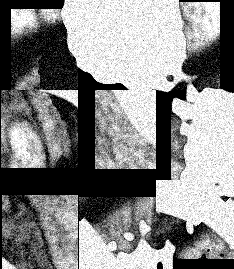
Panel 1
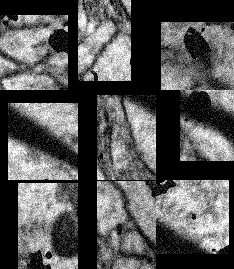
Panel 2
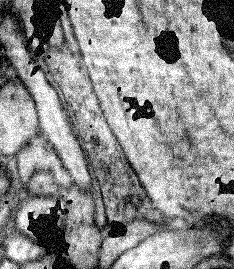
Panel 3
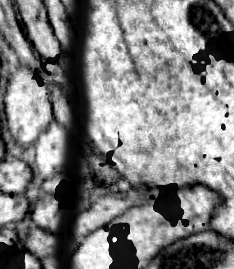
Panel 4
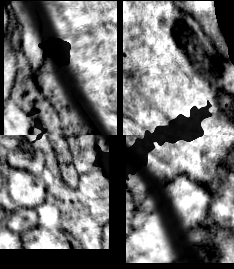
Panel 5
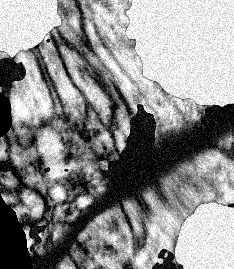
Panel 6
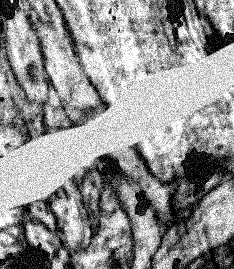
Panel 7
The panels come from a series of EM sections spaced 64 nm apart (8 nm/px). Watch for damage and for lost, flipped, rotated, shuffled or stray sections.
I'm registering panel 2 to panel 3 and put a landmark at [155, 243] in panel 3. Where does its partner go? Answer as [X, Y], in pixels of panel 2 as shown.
[126, 41]

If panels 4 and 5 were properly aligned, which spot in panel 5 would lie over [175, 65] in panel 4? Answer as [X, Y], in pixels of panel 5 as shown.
[154, 77]

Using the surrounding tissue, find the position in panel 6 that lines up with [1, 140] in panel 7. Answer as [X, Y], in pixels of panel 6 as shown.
[58, 189]

